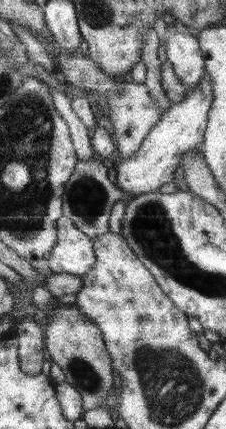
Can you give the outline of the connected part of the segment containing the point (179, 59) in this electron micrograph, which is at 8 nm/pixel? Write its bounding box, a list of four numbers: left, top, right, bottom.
[164,27,205,87]

